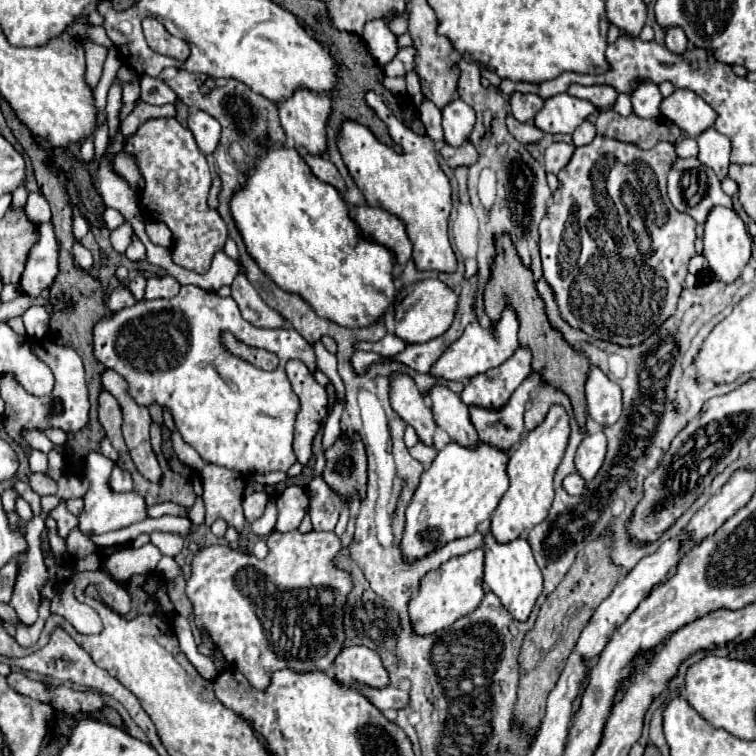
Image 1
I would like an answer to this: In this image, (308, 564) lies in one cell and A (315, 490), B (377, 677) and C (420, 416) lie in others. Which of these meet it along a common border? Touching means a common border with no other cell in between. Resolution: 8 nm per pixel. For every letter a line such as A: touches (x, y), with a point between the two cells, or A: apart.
A: touches (322, 530)
B: touches (339, 654)
C: apart

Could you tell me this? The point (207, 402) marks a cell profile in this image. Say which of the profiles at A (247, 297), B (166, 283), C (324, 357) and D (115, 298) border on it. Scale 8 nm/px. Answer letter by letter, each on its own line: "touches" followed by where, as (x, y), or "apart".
A: touches (250, 321)
B: touches (163, 298)
C: touches (315, 356)
D: touches (123, 308)

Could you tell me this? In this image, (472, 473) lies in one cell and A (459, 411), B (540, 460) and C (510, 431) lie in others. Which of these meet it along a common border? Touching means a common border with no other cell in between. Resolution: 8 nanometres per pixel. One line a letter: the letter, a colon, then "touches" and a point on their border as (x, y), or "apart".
A: touches (464, 445)
B: touches (505, 490)
C: touches (494, 446)

